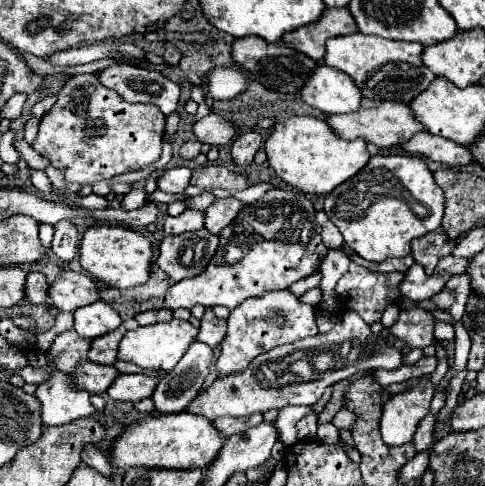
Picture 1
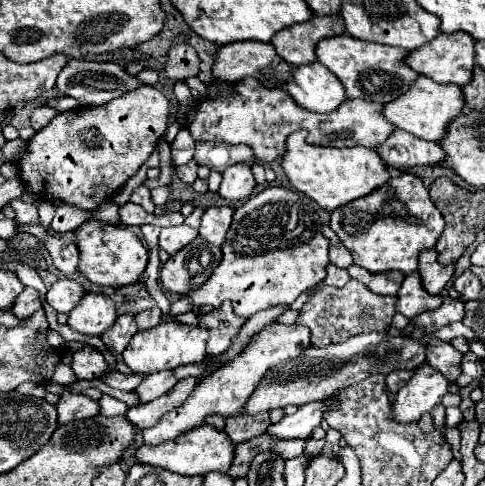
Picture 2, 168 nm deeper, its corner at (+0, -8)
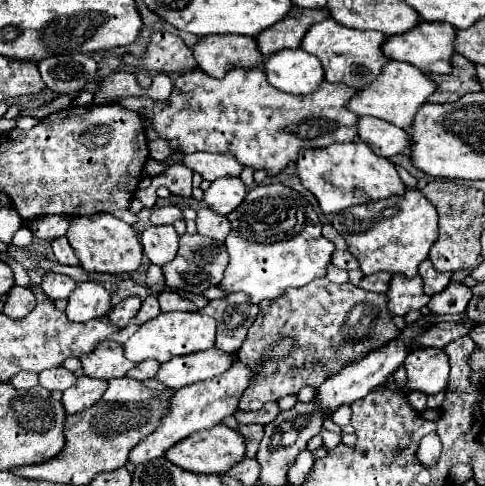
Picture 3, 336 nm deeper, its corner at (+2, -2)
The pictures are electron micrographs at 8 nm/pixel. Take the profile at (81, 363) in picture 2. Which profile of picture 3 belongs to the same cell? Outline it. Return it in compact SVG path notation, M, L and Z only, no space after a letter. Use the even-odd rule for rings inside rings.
M115 342L97 344L97 350L81 356L81 364L85 376L99 380L121 378L135 366L123 356L123 346Z

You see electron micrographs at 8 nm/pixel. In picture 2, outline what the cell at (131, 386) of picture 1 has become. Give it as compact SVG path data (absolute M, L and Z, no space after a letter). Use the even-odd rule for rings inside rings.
M175 370L149 374L149 376L145 376L145 380L141 382L141 386L137 388L137 394L139 394L141 402L151 402L151 400L155 400L155 398L167 394L177 382L179 382L179 380L177 380L177 376L175 376Z

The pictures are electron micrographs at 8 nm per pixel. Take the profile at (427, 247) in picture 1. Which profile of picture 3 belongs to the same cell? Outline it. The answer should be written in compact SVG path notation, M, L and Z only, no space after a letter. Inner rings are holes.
M423 260L421 266L419 266L419 276L423 278L423 284L425 284L425 294L435 294L439 290L443 290L447 284L449 284L449 278L451 274L449 272L437 272L431 264L431 260Z

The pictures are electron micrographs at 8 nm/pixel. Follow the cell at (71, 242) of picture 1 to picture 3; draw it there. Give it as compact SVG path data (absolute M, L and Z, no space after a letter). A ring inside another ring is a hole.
M65 236L53 240L51 248L53 248L53 254L55 254L57 262L67 264L67 266L77 266L79 264L77 256L75 256L75 252L73 252L73 248L71 248L71 244L69 244L69 240Z

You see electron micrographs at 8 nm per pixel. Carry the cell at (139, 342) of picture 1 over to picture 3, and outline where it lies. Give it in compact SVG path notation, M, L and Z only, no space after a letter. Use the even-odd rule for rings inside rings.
M161 312L157 318L145 322L127 342L125 342L125 358L131 362L141 362L147 358L157 360L159 364L193 352L203 352L213 348L215 344L215 322L209 316L199 312Z

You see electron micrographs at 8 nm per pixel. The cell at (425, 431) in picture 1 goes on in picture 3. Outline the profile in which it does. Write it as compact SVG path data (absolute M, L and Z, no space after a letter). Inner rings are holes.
M402 390L402 393L409 398L411 406L417 410L417 412L425 412L427 410L427 396L421 394L421 392L407 392Z

